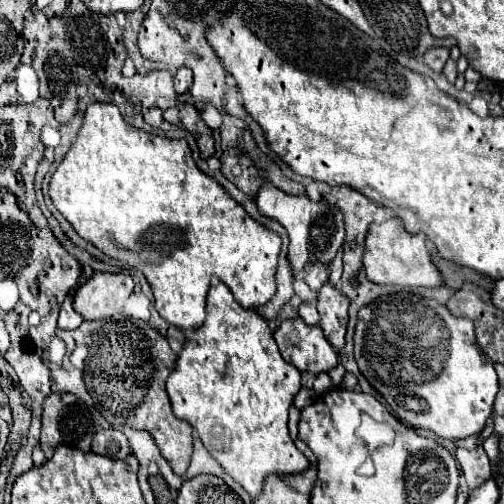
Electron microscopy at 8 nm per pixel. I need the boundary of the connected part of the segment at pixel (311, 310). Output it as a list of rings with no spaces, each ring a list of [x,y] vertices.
[[[309,300],[309,302],[301,302],[299,304],[299,318],[309,322],[309,324],[317,324],[319,322],[319,314],[317,314],[317,302]]]

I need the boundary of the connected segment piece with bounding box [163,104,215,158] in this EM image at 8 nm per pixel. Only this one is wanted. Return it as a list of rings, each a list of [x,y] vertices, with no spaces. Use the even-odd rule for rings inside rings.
[[[175,104],[173,108],[163,112],[163,118],[169,124],[175,124],[175,126],[191,132],[197,138],[201,158],[209,158],[215,154],[215,140],[213,140],[211,128],[203,122],[203,118],[199,116],[199,112],[193,104]]]

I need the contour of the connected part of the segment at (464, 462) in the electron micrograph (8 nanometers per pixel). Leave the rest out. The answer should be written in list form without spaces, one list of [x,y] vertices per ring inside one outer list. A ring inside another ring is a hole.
[[[493,416],[487,420],[487,426],[483,428],[483,432],[477,438],[477,448],[475,450],[465,450],[465,448],[457,448],[457,462],[461,464],[463,476],[467,480],[467,488],[473,490],[477,484],[489,480],[493,476],[491,470],[491,462],[483,450],[483,440],[493,432]]]

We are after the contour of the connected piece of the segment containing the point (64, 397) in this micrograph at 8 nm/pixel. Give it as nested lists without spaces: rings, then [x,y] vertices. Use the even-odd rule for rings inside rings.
[[[51,394],[43,402],[41,448],[47,458],[53,456],[55,446],[65,444],[89,452],[95,434],[89,408],[73,394]]]

